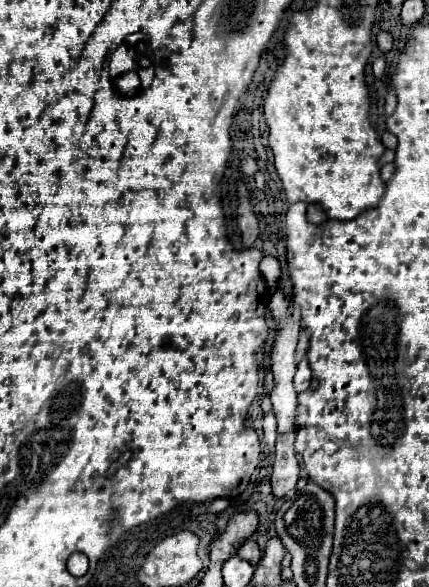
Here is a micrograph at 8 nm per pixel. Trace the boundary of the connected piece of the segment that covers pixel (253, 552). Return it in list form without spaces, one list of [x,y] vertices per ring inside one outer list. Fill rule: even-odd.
[[[245,541],[243,545],[241,545],[241,549],[237,551],[237,555],[241,557],[241,559],[247,559],[251,565],[257,565],[259,563],[259,559],[261,559],[261,551],[259,551],[259,545],[255,543],[255,541]]]

